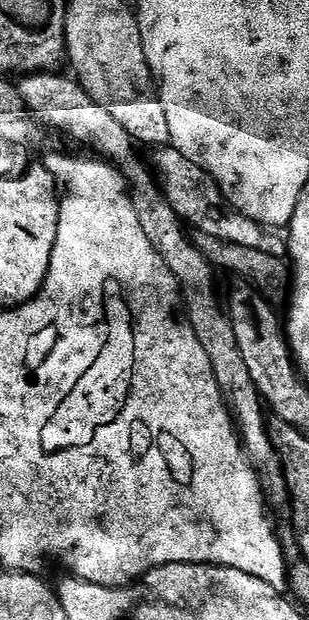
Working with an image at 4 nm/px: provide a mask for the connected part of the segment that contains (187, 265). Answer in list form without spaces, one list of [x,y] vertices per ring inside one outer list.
[[[57,71],[36,72],[23,75],[19,79],[22,81],[17,81],[16,87],[25,111],[35,121],[43,120],[50,127],[59,128],[74,139],[90,144],[98,151],[95,153],[99,157],[105,158],[122,173],[123,178],[128,182],[130,201],[132,206],[136,206],[136,218],[140,218],[140,227],[143,228],[144,235],[148,237],[148,242],[152,242],[156,254],[164,258],[168,270],[172,270],[176,278],[178,288],[182,292],[182,307],[186,313],[186,321],[192,326],[196,338],[200,338],[200,346],[204,346],[204,354],[208,354],[208,362],[212,362],[212,374],[220,386],[222,396],[226,399],[230,417],[234,419],[238,438],[242,442],[242,450],[256,470],[258,480],[262,483],[263,493],[270,498],[285,497],[287,495],[286,471],[282,469],[282,460],[278,457],[278,451],[270,437],[268,412],[264,407],[262,396],[256,390],[256,382],[252,382],[252,373],[244,363],[240,342],[236,342],[234,323],[228,312],[226,316],[221,302],[218,301],[214,265],[208,262],[208,258],[204,258],[204,254],[200,254],[187,225],[183,223],[162,193],[151,165],[147,161],[146,164],[142,161],[142,156],[138,153],[139,145],[128,134],[128,130],[124,130],[124,126],[120,126],[120,122],[116,122],[116,118],[112,118],[112,114],[108,114],[108,110],[104,110],[100,102],[93,100],[77,79],[69,75],[68,77],[58,75]]]

